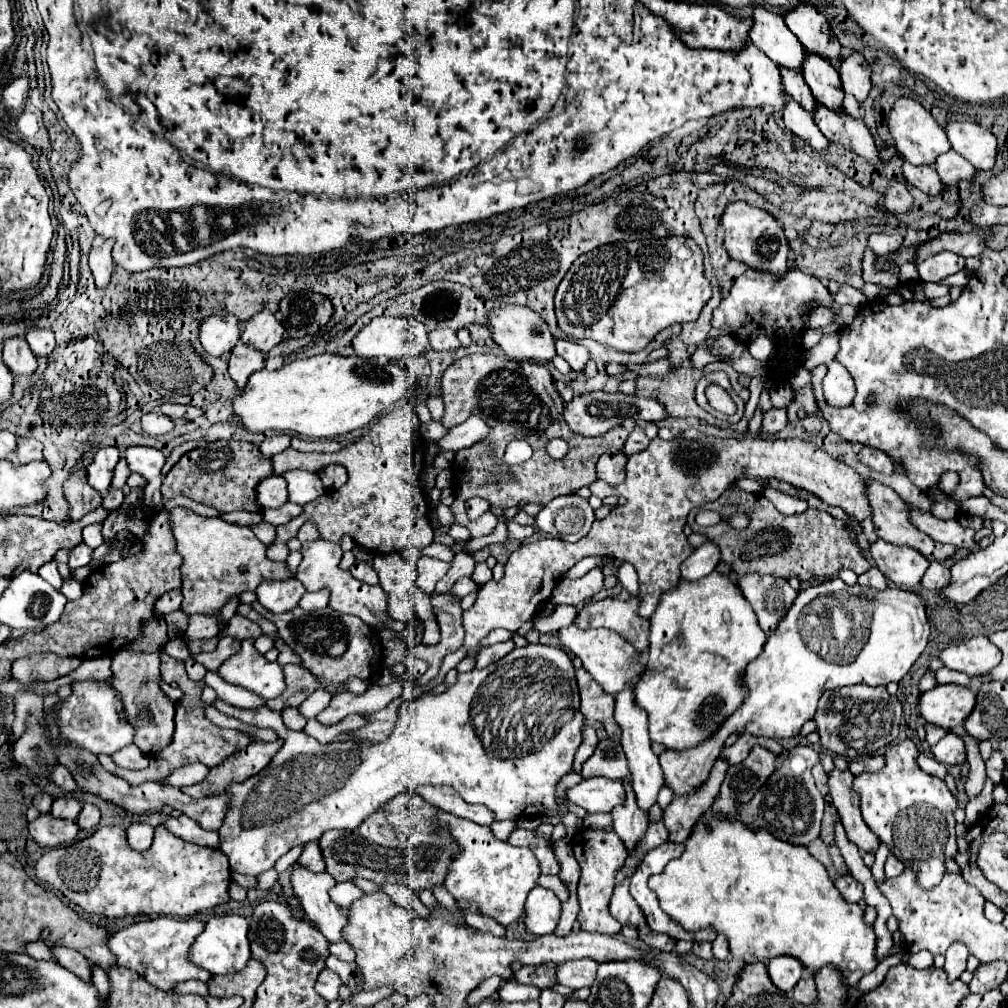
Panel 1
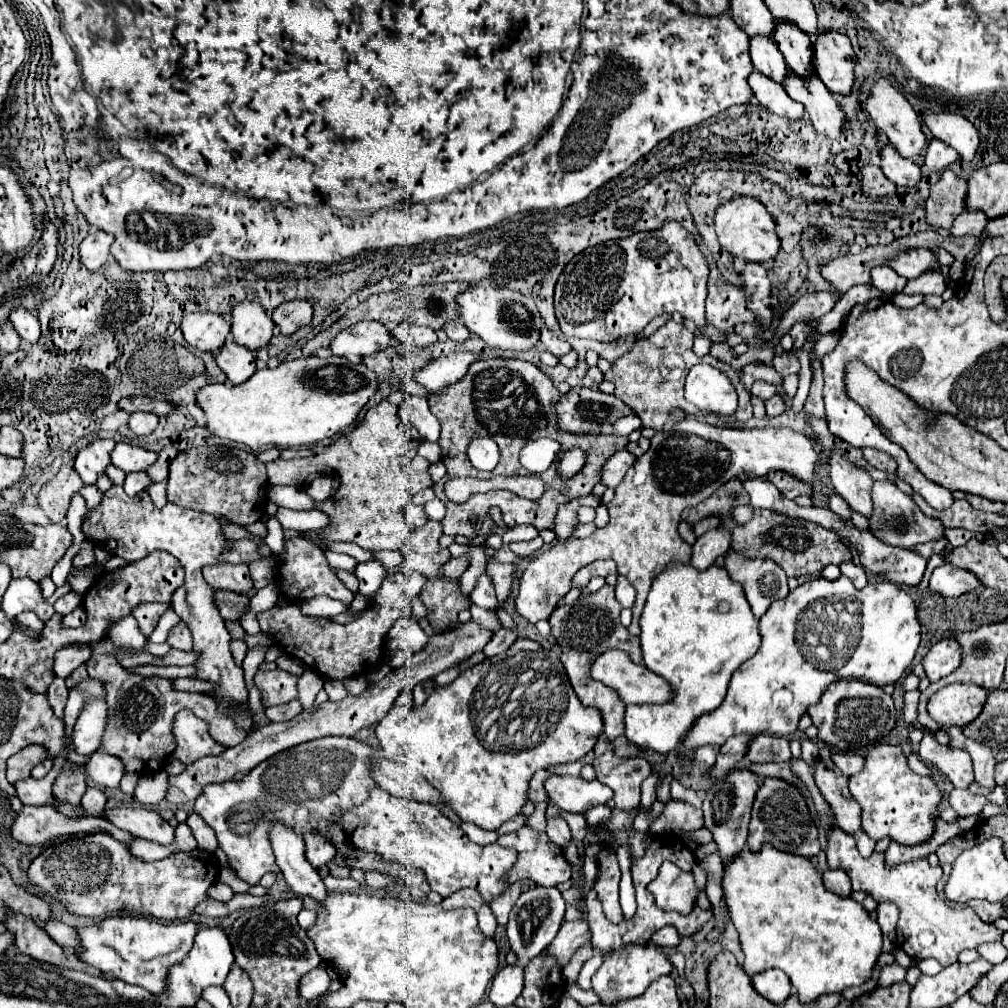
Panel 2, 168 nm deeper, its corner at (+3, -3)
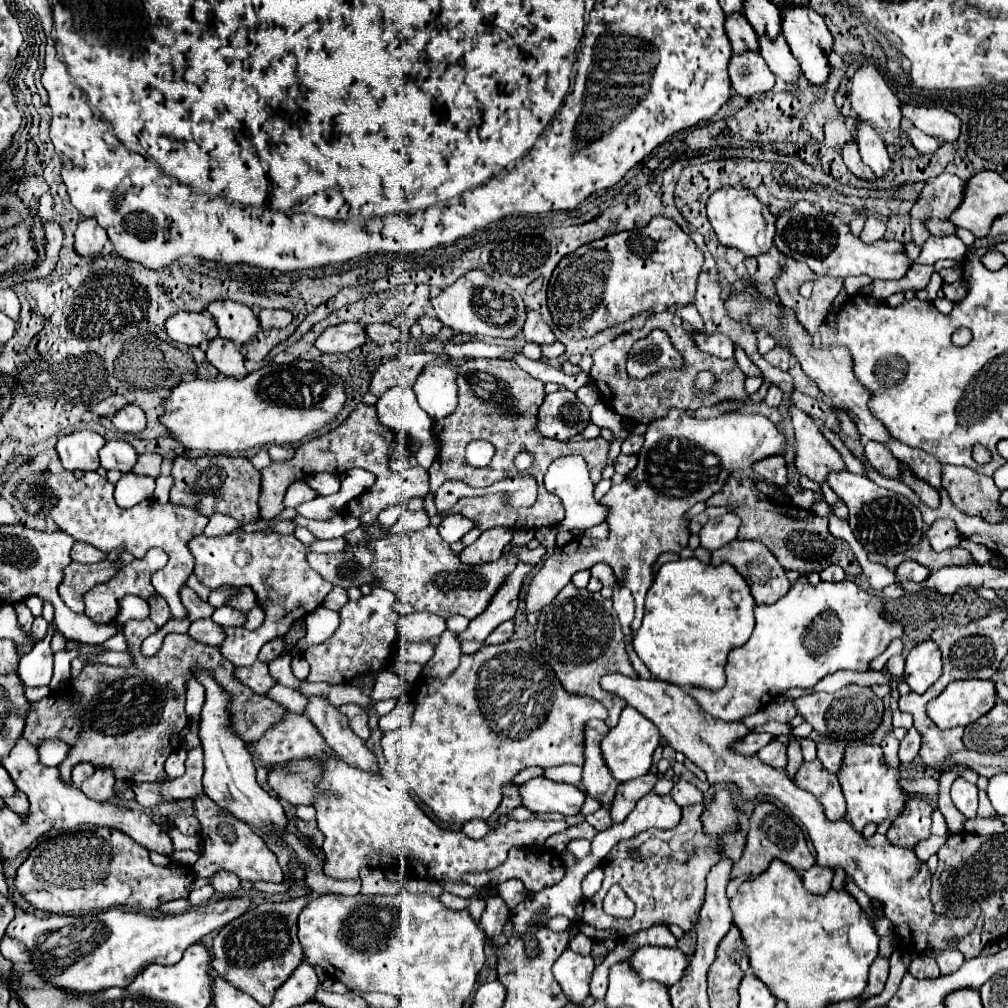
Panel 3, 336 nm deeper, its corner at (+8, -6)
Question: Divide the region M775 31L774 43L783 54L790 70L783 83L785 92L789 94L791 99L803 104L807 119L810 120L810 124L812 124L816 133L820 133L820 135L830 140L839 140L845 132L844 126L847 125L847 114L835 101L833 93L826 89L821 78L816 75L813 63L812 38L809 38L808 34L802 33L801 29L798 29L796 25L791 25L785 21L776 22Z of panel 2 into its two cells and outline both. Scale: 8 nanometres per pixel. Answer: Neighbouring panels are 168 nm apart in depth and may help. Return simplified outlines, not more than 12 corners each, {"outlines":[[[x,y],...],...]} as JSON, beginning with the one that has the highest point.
{"outlines":[[[776,22],[774,43],[790,73],[816,74],[813,43],[789,22]],[[789,72],[783,88],[816,133],[839,140],[847,114],[820,77]]]}

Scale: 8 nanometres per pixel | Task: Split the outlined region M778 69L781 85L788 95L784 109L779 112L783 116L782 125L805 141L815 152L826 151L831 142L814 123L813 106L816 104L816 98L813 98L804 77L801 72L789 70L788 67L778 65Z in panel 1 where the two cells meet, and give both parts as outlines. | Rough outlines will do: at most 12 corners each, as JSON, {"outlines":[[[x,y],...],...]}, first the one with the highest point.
{"outlines":[[[778,65],[787,95],[813,113],[816,98],[801,72]],[[788,96],[782,125],[812,150],[828,149],[831,142],[814,123],[813,113]]]}

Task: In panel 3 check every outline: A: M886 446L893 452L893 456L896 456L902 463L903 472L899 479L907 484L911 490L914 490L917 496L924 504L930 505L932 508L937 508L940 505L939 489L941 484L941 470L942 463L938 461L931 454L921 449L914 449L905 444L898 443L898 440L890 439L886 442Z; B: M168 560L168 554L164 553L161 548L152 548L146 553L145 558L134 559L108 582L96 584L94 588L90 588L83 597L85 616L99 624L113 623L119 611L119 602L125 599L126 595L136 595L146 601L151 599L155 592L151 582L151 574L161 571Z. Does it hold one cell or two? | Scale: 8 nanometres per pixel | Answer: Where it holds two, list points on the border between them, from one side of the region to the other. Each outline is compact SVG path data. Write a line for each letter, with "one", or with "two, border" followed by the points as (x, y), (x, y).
A: two, border (902, 466), (906, 466), (918, 478), (937, 490)
B: one

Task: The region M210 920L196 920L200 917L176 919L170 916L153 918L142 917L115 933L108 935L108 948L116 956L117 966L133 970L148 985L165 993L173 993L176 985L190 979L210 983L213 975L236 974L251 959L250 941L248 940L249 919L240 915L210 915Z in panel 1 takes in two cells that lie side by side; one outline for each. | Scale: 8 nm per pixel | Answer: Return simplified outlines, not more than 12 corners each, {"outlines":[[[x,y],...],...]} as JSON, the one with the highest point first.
{"outlines":[[[142,917],[108,935],[117,966],[173,993],[213,975],[187,956],[200,917]],[[210,915],[188,952],[211,975],[251,959],[249,919]]]}

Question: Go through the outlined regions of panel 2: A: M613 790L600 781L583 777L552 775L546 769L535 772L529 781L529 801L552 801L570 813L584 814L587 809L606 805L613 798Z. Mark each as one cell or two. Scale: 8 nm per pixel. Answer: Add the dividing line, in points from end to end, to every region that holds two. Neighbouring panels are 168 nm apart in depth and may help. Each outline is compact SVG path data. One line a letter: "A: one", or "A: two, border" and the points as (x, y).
A: two, border (552, 775), (543, 784), (550, 800)

